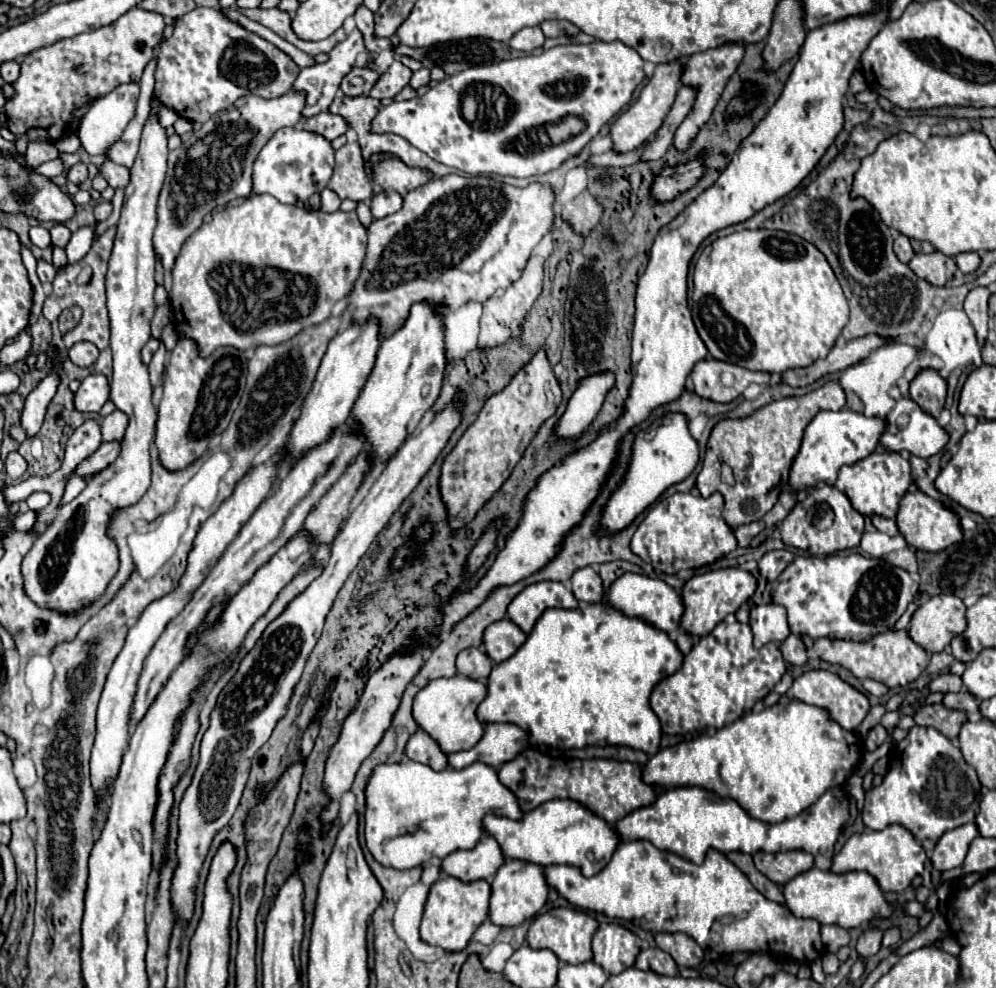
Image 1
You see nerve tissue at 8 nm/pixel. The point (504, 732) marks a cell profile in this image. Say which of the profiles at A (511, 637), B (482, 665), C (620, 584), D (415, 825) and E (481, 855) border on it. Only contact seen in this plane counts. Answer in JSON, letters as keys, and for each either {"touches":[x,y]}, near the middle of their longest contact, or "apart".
{"A":"apart","B":"apart","C":"apart","D":{"touches":[471,764]},"E":"apart"}

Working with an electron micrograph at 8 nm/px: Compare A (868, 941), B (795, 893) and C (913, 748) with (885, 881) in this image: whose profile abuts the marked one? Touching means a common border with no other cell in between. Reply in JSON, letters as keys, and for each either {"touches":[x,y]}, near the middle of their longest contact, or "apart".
{"A":"apart","B":{"touches":[865,872]},"C":{"touches":[897,824]}}

